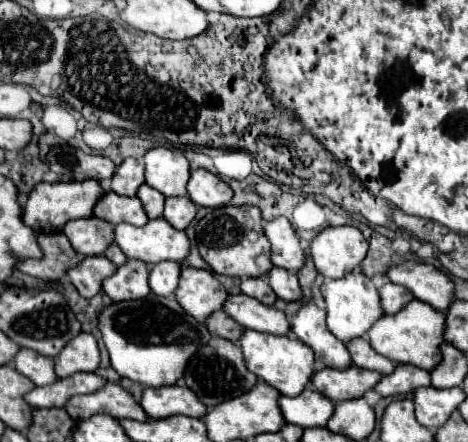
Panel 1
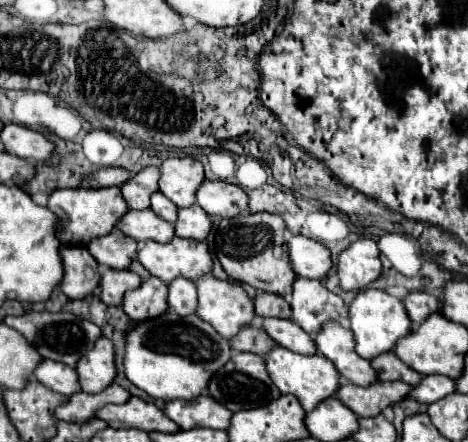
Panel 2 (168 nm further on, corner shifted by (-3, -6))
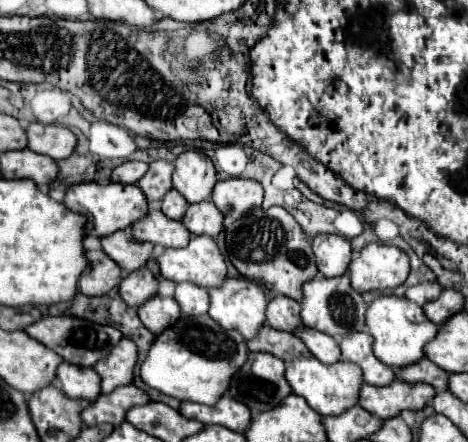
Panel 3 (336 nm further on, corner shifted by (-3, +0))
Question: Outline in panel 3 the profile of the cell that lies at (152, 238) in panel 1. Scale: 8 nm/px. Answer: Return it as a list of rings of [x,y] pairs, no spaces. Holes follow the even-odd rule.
[[[194,235],[188,247],[166,249],[158,257],[160,271],[174,283],[194,283],[204,289],[216,289],[226,279],[226,261],[216,241],[206,235]]]

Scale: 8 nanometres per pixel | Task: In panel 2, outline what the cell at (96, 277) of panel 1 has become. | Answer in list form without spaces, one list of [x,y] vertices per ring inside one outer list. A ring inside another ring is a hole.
[[[102,267],[98,295],[106,305],[120,305],[120,299],[124,297],[124,291],[130,291],[132,287],[138,287],[140,281],[142,279],[128,269]]]

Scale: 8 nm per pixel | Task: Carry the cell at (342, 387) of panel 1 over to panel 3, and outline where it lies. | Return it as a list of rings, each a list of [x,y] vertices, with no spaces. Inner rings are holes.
[[[394,381],[386,387],[364,385],[360,391],[360,407],[380,419],[392,419],[402,411],[424,409],[426,403],[436,395],[436,389],[428,383],[406,383]]]

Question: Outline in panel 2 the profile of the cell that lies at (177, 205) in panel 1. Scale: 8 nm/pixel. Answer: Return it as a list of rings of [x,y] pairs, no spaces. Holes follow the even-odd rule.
[[[200,205],[178,209],[178,219],[176,219],[176,235],[178,237],[204,241],[206,235],[210,233],[210,225],[212,225],[210,217]]]

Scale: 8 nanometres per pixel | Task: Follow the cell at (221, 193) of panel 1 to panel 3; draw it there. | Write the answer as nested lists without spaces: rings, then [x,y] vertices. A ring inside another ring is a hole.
[[[226,179],[216,183],[212,191],[212,201],[224,215],[240,219],[250,209],[262,205],[264,189],[254,179]]]

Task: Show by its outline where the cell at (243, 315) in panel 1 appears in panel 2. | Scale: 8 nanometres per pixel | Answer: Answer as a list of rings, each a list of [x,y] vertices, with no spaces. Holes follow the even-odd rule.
[[[256,317],[256,325],[264,329],[278,345],[300,353],[300,355],[314,355],[316,347],[312,347],[312,337],[302,331],[292,319],[270,319],[270,317]]]

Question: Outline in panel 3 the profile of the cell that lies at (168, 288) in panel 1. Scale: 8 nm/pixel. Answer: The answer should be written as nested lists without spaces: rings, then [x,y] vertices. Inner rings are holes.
[[[178,283],[176,285],[176,301],[180,303],[182,313],[188,317],[204,315],[210,309],[210,295],[206,289],[202,289],[198,285]]]

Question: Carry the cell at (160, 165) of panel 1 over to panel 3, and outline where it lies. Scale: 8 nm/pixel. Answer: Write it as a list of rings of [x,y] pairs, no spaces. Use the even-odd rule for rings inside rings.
[[[184,151],[174,165],[174,189],[180,191],[188,203],[208,201],[218,183],[212,159],[202,151]]]

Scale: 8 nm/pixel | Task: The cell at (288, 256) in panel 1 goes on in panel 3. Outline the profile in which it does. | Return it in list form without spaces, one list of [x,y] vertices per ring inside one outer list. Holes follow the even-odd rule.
[[[318,235],[312,239],[316,265],[324,277],[340,277],[348,271],[352,259],[350,241],[342,235]]]

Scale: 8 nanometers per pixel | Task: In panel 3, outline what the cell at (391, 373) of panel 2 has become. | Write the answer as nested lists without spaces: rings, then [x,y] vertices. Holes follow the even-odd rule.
[[[422,359],[414,365],[408,365],[404,369],[394,369],[394,373],[408,383],[428,383],[436,391],[448,391],[448,373],[442,371],[438,365],[434,365],[428,359]]]

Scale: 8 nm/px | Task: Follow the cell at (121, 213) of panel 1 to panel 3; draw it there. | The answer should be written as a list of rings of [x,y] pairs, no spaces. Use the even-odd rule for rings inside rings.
[[[150,211],[148,217],[132,225],[132,235],[138,241],[162,247],[184,247],[190,241],[190,231],[182,225],[182,221],[172,221],[162,211]]]

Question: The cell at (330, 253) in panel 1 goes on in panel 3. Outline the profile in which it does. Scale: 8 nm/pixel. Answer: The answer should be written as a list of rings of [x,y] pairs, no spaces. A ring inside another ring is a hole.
[[[370,243],[350,263],[348,275],[358,293],[394,289],[406,281],[410,273],[408,255],[392,245]]]

